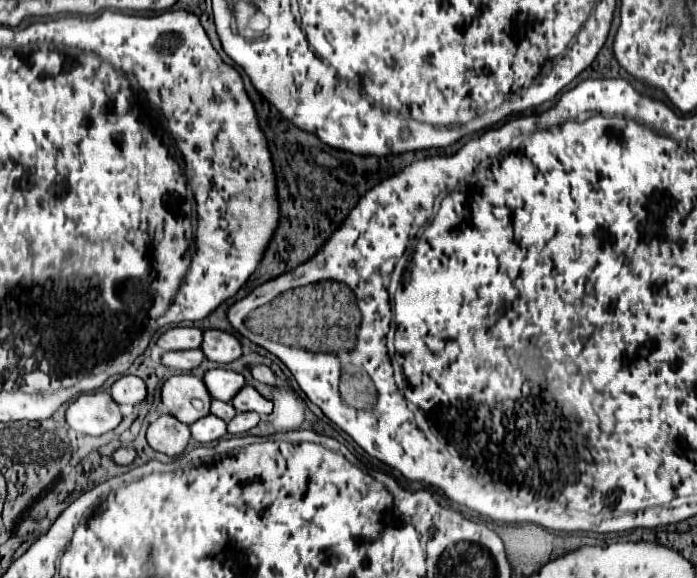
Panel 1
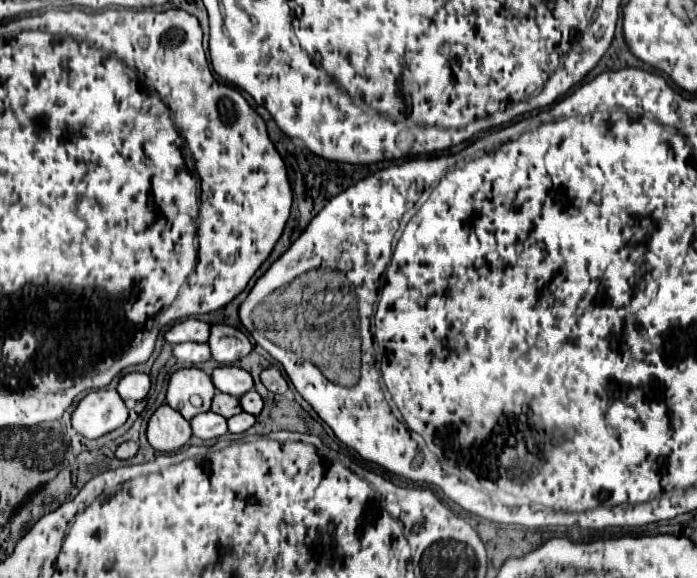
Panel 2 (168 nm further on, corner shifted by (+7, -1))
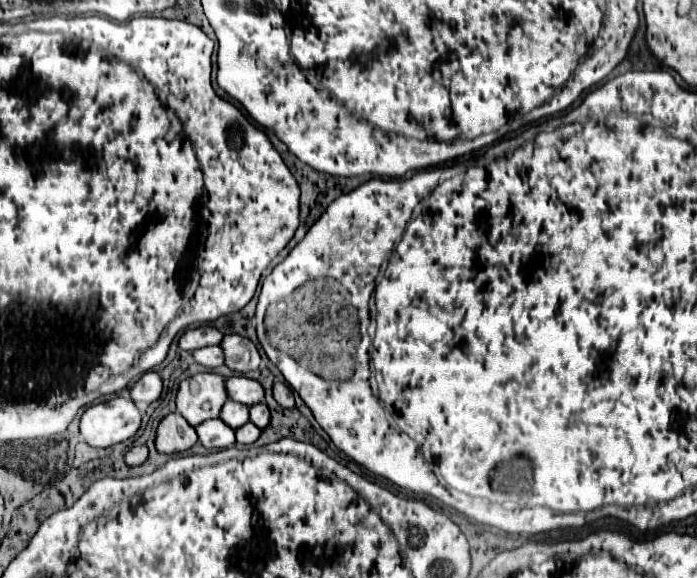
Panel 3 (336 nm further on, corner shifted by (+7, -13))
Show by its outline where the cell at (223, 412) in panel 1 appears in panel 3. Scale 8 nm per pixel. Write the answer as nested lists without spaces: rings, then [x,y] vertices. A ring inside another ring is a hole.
[[[227,401],[221,409],[221,419],[231,427],[231,429],[239,429],[241,425],[245,425],[249,421],[249,407],[237,401]]]

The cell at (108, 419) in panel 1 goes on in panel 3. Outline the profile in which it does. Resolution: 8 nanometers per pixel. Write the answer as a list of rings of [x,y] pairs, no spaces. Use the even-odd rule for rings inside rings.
[[[131,397],[91,405],[81,417],[81,435],[91,447],[111,447],[127,441],[141,427],[141,411]]]

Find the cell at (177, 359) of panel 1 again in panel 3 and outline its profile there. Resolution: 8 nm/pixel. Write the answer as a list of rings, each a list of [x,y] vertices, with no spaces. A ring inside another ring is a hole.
[[[211,345],[211,347],[197,349],[193,353],[193,357],[203,367],[219,367],[219,365],[223,365],[223,349],[221,349],[221,345]]]

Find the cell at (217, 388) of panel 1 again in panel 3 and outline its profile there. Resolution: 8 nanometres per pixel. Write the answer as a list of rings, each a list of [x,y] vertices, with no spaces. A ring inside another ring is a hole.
[[[233,375],[227,379],[225,383],[227,387],[227,393],[233,401],[239,401],[239,403],[245,403],[245,405],[257,405],[263,401],[265,397],[265,391],[263,391],[263,385],[255,379],[249,379],[249,377],[241,377],[241,375]]]

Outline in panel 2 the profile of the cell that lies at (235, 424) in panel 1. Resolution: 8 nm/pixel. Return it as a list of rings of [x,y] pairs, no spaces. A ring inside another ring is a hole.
[[[239,413],[239,415],[233,415],[227,425],[229,425],[229,433],[243,433],[249,427],[253,427],[253,423],[255,423],[255,415]]]

